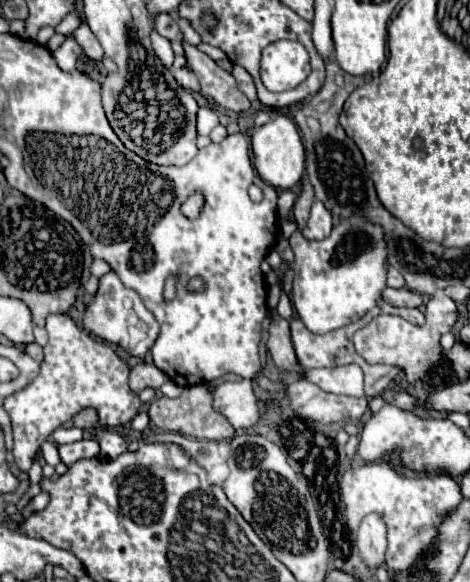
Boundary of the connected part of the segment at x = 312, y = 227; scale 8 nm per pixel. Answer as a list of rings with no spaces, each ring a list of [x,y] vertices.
[[[315,201],[311,207],[311,217],[307,221],[307,227],[303,229],[303,237],[309,241],[325,239],[331,233],[331,213],[325,209],[321,201]]]

